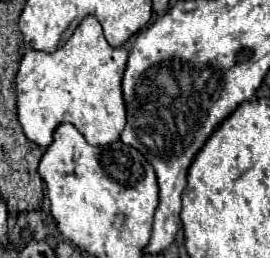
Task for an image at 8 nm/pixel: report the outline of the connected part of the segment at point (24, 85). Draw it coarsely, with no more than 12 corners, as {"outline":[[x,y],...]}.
{"outline":[[86,17],[16,75],[26,137],[118,141],[128,51]]}

